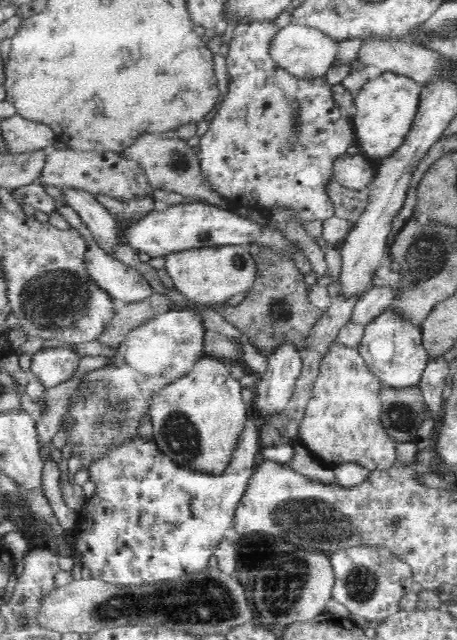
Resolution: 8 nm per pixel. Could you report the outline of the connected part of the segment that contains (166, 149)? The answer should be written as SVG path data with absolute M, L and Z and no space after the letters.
M144 134L123 151L129 160L141 162L148 174L150 185L156 189L168 189L185 197L198 197L208 204L216 204L220 208L228 208L228 202L218 194L210 196L210 191L201 183L202 170L196 151L185 140L180 138L161 138L159 134Z

